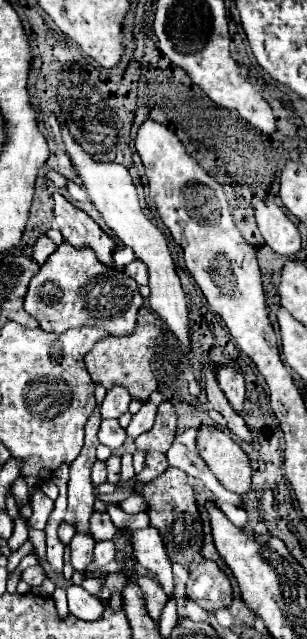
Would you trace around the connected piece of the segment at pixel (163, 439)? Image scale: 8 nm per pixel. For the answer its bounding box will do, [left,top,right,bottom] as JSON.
[136,402,176,452]

